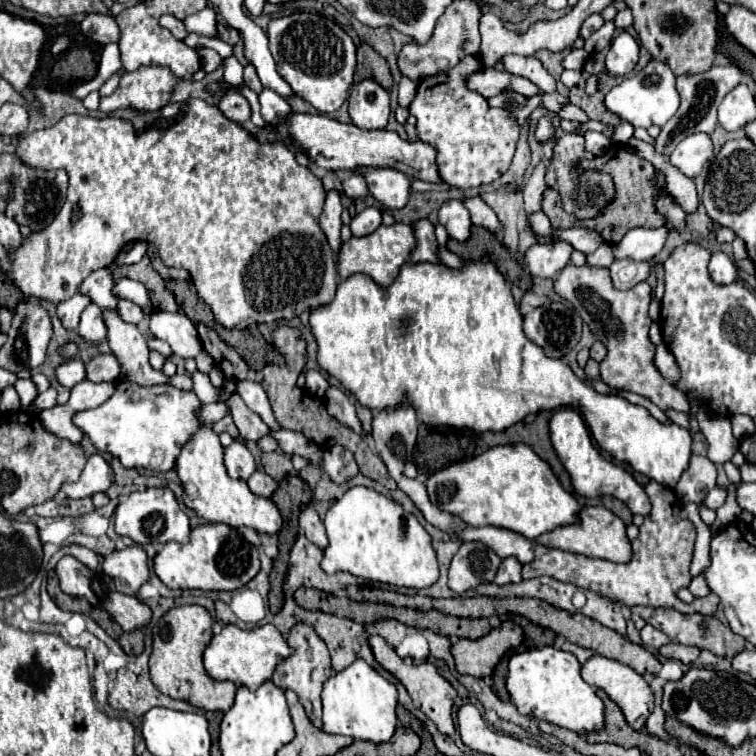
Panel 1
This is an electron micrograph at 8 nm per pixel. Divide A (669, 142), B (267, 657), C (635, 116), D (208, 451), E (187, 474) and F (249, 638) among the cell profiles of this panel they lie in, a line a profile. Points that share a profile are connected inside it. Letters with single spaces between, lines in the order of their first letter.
A
B F
C
D E

